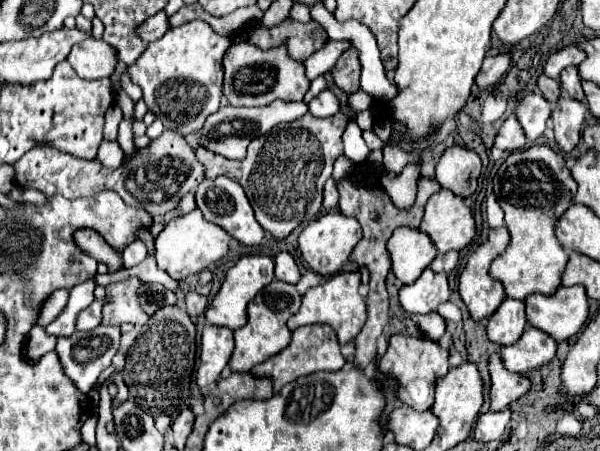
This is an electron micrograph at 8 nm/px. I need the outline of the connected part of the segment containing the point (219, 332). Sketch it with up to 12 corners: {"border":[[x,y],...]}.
{"border":[[204,327],[196,385],[216,383],[228,365],[234,339],[230,329]]}

